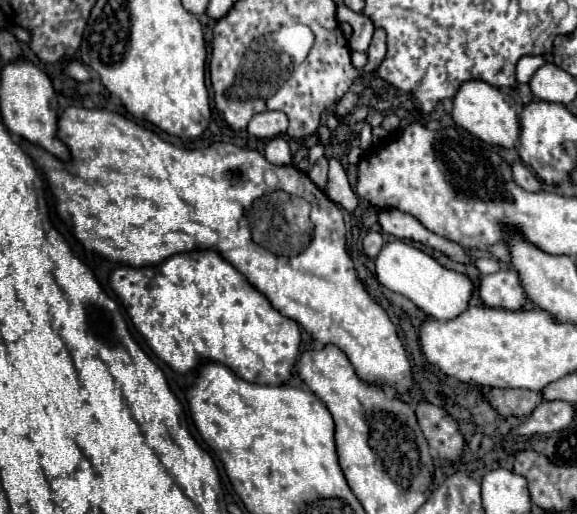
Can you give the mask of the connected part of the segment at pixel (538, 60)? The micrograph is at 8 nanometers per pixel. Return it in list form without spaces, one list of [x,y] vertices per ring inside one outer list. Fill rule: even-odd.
[[[526,55],[526,57],[522,57],[522,59],[518,61],[518,65],[516,65],[516,81],[518,81],[518,83],[528,83],[530,77],[532,77],[532,73],[534,73],[540,65],[544,65],[544,59],[542,59],[542,57],[536,57],[536,55]]]

